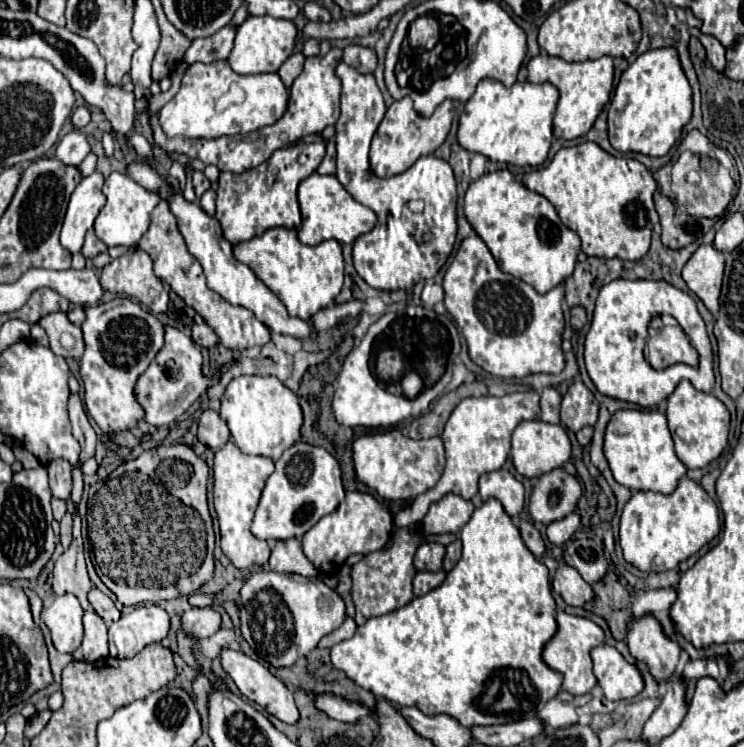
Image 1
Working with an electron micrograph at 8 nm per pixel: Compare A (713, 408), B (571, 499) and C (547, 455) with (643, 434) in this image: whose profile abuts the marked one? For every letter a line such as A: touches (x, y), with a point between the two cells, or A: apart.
A: touches (673, 443)
B: apart
C: apart

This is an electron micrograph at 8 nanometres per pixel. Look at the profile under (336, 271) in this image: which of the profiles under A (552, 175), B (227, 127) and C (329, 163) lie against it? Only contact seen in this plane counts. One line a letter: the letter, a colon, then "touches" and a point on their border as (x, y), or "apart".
A: apart
B: apart
C: apart

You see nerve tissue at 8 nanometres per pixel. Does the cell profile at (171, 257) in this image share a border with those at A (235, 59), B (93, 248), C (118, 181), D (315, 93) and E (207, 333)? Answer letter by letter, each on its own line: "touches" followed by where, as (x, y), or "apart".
A: apart
B: apart
C: touches (150, 222)
D: apart
E: touches (213, 330)

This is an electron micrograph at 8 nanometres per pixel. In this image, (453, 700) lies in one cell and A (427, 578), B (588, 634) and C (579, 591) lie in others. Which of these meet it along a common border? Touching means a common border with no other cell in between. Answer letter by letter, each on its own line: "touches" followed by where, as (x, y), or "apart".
A: touches (432, 588)
B: touches (543, 651)
C: touches (550, 586)

